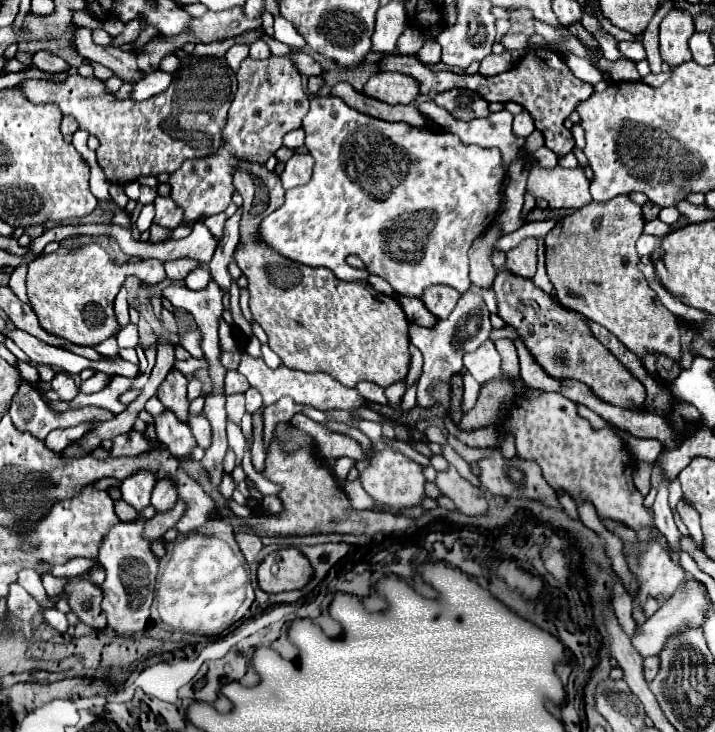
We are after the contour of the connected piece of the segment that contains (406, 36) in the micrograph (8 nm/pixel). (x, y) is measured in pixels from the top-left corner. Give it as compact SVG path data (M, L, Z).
M406 29L398 39L398 53L400 55L416 55L424 43L424 37L416 29Z

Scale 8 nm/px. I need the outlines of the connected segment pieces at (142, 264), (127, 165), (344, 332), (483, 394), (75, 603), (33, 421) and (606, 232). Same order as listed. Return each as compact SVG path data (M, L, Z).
M90 243L78 251L74 247L60 247L58 251L32 261L28 265L26 287L30 305L44 331L76 345L94 347L118 331L114 297L129 275L138 277L144 285L158 285L167 277L163 263L157 259L116 265L100 245Z
M196 57L182 61L172 85L146 101L120 101L104 89L96 77L68 75L64 81L26 79L24 95L32 103L54 103L64 115L72 115L80 129L100 139L98 163L110 183L126 185L142 175L174 173L186 159L206 157L220 147L230 101L236 93L236 75L224 57Z
M244 163L244 167L236 171L234 187L244 197L240 221L242 239L234 253L234 261L248 279L250 309L254 319L266 331L270 349L280 355L286 367L306 373L324 371L346 387L356 387L360 381L372 381L380 387L388 387L396 381L402 381L410 369L410 337L408 319L396 297L388 297L374 291L368 281L340 281L332 275L330 269L296 265L296 261L288 261L286 257L280 257L280 253L272 253L268 245L260 245L260 241L256 241L256 229L260 227L260 221L268 213L272 213L272 209L278 209L284 203L284 187L276 173L268 171L260 163Z
M508 339L496 341L496 349L502 357L502 377L481 385L475 408L463 413L458 425L461 430L474 431L488 425L500 425L504 421L504 413L512 399L516 397L517 385L520 383L518 355L516 347Z
M72 577L66 585L66 591L70 595L68 603L70 603L72 611L80 617L82 623L86 623L94 629L100 629L100 631L108 627L104 611L100 609L100 601L102 601L102 589L100 587L96 587L88 579Z
M20 383L20 389L10 405L10 417L16 429L22 429L22 433L30 433L36 439L46 439L46 435L60 427L74 427L84 421L108 421L114 417L108 409L98 407L82 407L82 409L70 409L62 415L56 415L38 395L38 391L28 385Z
M628 195L604 203L592 201L558 219L556 227L546 235L546 273L564 307L606 327L638 357L660 353L680 361L678 319L660 303L638 269L636 241L642 227L640 205L632 203Z

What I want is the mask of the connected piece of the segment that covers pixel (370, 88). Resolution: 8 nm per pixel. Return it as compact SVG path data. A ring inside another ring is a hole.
M376 73L368 79L362 93L388 105L406 105L418 97L418 83L402 73Z

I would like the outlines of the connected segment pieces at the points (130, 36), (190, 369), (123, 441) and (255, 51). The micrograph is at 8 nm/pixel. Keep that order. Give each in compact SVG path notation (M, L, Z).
M136 19L136 21L132 21L132 23L126 23L124 33L122 33L122 35L118 35L118 37L114 39L114 43L112 43L112 45L114 45L114 47L120 47L122 43L132 43L132 41L136 41L136 39L138 39L140 31L142 31L142 27L140 27L138 19Z
M190 357L188 361L176 361L174 363L176 365L176 369L178 371L182 371L184 375L192 375L196 369L206 369L208 367L208 361L204 361L204 359L194 359L194 357Z
M130 431L130 433L124 433L124 435L118 435L114 439L114 447L110 451L112 457L122 457L122 455L128 455L128 457L136 457L148 449L156 449L152 443L148 443L144 439L142 433L136 433L136 431Z
M256 41L256 43L250 45L250 57L254 57L254 59L266 59L266 57L270 57L270 55L272 55L272 53L270 53L266 41Z

